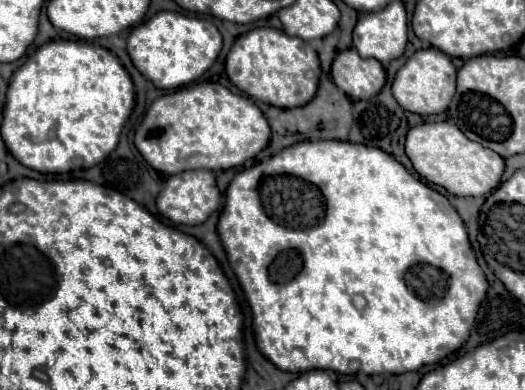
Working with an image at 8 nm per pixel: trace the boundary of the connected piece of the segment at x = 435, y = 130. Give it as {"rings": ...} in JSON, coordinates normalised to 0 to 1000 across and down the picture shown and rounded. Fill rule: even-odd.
{"rings":[[[802,315],[779,331],[771,356],[771,392],[787,433],[817,469],[851,485],[870,505],[916,505],[947,479],[954,464],[962,413],[943,387],[890,356],[867,321],[855,315]]]}

